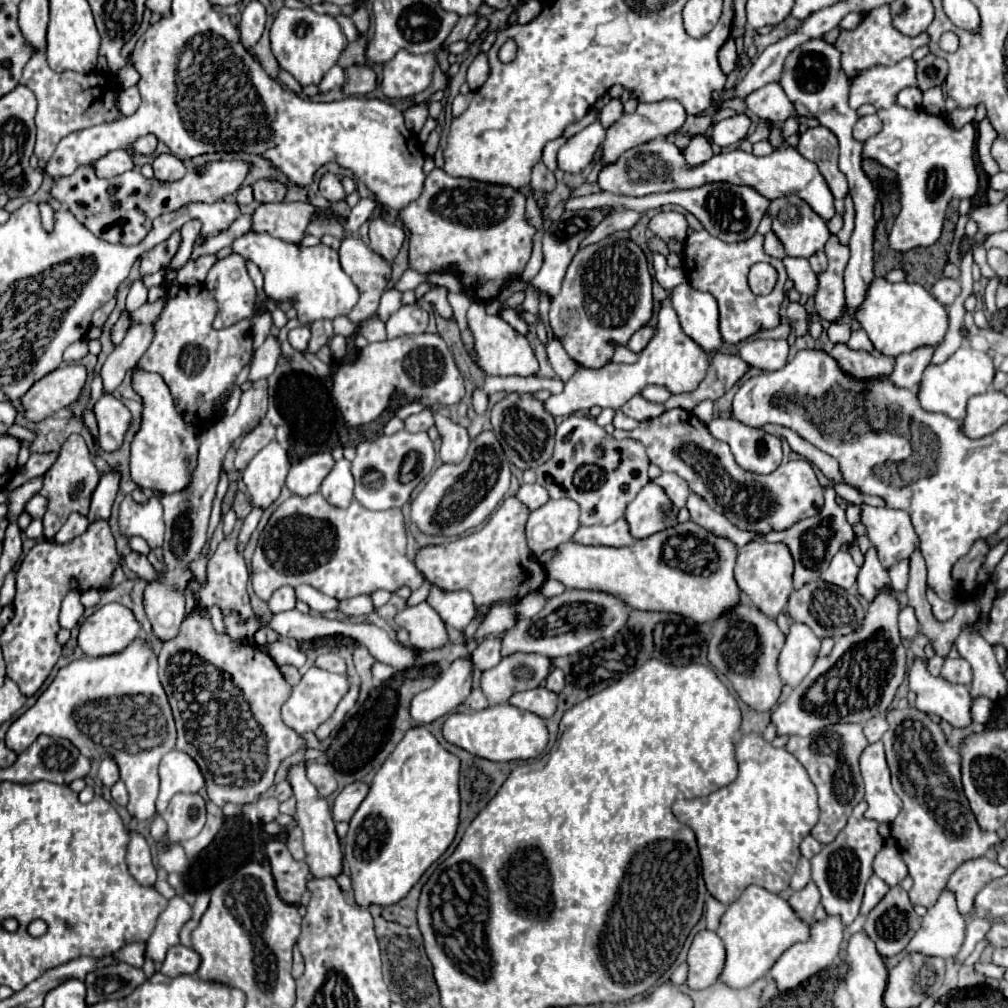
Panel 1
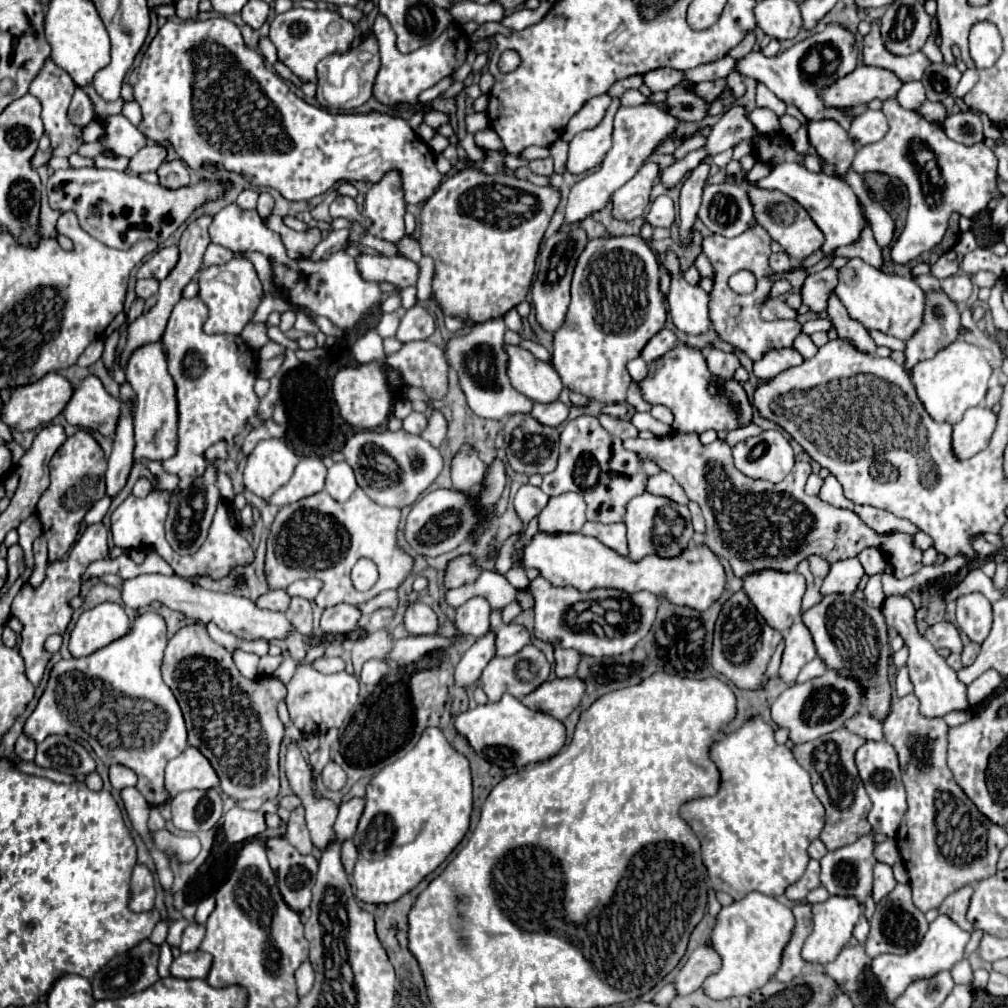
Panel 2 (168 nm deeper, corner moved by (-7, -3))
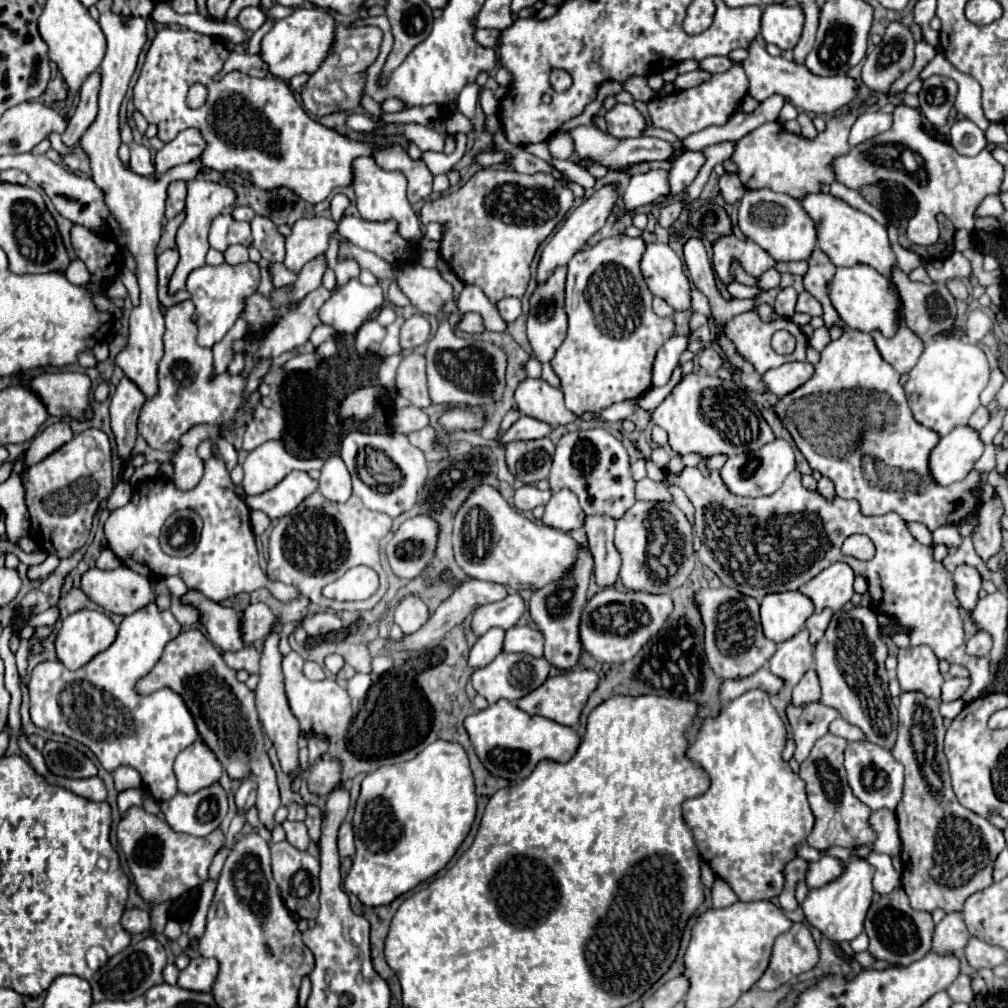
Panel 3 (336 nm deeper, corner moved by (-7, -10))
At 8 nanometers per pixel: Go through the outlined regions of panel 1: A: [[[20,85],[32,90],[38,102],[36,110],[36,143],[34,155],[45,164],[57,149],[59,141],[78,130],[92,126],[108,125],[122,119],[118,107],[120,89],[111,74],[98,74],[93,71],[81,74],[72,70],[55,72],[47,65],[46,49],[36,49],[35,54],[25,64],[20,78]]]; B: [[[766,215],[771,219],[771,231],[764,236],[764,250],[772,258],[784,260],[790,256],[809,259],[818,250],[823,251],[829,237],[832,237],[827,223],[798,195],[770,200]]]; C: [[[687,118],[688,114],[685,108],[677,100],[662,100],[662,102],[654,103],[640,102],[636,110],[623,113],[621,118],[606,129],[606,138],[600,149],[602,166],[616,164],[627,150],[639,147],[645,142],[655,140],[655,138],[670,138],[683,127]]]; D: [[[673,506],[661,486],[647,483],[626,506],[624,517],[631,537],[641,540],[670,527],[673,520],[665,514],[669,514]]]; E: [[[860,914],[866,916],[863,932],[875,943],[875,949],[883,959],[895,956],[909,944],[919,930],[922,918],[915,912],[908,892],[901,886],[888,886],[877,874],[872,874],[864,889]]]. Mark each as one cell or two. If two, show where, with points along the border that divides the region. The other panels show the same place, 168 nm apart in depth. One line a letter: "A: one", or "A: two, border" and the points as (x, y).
A: one
B: two, border (771, 230), (780, 241), (787, 255)
C: one
D: one
E: two, border (890, 887), (878, 902), (865, 915)

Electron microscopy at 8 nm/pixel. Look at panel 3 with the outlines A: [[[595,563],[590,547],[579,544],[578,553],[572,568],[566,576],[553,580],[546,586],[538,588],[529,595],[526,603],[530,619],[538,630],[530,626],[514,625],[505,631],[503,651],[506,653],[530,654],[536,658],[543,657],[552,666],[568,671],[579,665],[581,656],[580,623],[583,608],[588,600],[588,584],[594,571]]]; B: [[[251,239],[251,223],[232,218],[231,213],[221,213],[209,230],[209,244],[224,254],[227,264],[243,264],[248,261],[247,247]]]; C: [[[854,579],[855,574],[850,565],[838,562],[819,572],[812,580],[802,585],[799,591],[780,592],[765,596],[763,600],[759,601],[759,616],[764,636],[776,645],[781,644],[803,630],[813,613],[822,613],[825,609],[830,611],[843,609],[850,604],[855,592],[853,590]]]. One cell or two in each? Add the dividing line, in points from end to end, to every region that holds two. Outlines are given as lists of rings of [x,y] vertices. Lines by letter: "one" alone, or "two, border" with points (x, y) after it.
A: two, border (538, 629), (544, 638), (543, 656)
B: two, border (247, 246), (233, 243), (222, 252)
C: two, border (799, 591), (810, 600), (815, 612)

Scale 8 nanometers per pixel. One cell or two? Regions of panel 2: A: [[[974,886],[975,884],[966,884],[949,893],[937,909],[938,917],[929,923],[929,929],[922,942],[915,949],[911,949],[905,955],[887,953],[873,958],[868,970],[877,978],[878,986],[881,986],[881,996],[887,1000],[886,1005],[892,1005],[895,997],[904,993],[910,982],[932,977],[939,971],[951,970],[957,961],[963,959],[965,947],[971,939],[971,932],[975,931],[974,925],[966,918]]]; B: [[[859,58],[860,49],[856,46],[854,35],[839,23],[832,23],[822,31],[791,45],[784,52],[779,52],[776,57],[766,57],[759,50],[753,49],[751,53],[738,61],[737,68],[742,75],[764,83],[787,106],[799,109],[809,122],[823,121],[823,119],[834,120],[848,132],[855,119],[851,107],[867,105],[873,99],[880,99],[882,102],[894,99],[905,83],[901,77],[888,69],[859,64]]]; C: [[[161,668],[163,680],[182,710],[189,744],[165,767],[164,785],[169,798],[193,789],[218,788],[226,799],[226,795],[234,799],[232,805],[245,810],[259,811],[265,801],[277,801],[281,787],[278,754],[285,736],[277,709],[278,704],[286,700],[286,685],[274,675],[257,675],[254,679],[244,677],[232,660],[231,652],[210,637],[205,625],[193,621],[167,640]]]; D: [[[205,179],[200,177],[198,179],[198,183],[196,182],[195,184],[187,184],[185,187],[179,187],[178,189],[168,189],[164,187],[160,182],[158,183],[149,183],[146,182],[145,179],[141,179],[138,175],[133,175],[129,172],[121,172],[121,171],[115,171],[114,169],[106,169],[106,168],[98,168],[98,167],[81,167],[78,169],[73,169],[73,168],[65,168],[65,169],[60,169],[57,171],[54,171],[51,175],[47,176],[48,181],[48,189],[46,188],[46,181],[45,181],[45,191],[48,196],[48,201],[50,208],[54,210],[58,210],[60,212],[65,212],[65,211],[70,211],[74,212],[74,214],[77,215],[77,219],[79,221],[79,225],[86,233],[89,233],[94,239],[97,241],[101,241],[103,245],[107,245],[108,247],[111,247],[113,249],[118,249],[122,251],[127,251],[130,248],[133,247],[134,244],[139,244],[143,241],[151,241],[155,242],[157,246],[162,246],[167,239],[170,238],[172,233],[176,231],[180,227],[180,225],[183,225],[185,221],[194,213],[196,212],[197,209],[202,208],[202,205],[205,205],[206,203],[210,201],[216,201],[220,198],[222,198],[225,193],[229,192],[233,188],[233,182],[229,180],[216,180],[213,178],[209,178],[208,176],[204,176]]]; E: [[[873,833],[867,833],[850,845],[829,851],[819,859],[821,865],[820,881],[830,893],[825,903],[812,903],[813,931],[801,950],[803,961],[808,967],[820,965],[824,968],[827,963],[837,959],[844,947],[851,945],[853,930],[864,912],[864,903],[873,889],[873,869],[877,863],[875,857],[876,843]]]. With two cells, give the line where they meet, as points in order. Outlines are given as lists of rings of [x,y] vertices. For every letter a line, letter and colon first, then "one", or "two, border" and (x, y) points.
A: two, border (938, 913), (947, 914), (961, 928), (970, 932)
B: two, border (858, 63), (852, 72), (838, 78), (820, 94), (827, 104), (850, 108)
C: two, border (189, 746), (193, 746), (209, 762), (218, 777), (218, 787)
D: one
E: two, border (830, 896), (850, 896), (862, 905)

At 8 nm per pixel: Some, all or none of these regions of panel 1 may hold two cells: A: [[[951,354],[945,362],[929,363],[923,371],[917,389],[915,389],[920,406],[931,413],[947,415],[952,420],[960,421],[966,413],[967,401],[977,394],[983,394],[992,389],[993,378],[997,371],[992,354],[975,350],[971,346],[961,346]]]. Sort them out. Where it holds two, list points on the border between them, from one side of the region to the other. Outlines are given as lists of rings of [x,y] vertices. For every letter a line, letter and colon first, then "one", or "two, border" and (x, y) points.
A: one

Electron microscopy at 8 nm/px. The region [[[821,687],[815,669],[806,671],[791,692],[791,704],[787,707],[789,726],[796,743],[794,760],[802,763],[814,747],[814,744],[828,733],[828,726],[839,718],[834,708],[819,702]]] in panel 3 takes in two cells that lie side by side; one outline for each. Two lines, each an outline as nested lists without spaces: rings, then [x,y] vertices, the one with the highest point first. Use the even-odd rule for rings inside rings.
[[[815,669],[806,671],[804,677],[797,682],[791,692],[791,704],[793,706],[805,706],[812,702],[819,702],[821,698],[821,687]]]
[[[812,702],[805,706],[787,707],[789,726],[794,735],[793,741],[796,743],[794,760],[802,763],[814,747],[814,744],[828,733],[828,726],[839,718],[838,712],[834,708],[826,707],[822,702]]]

